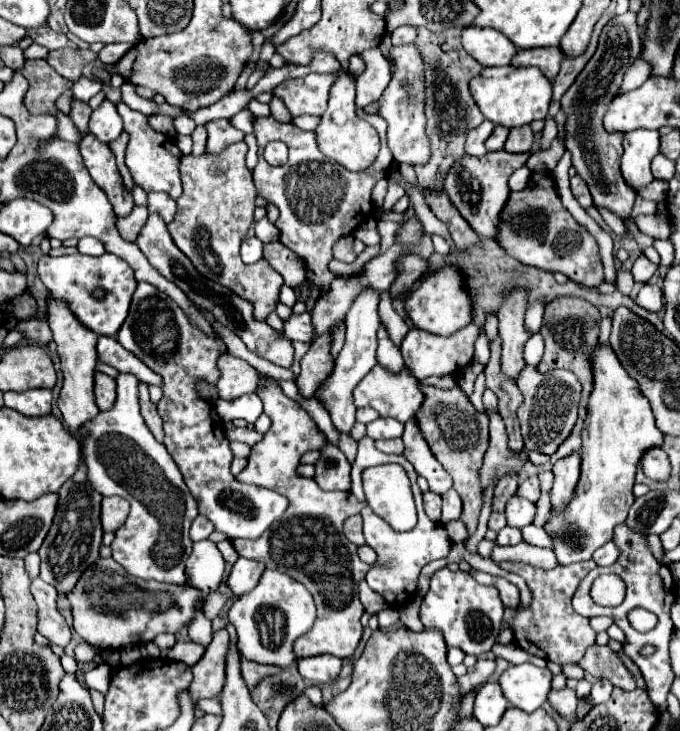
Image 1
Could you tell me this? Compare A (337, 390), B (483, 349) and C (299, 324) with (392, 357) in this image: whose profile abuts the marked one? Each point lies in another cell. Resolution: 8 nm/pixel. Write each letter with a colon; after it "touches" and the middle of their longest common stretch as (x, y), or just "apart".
A: touches (377, 342)
B: apart
C: apart

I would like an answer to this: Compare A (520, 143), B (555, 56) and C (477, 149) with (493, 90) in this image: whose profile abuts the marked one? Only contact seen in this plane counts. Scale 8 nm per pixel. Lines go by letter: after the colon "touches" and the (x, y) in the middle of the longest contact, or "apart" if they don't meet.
A: touches (519, 126)
B: touches (535, 67)
C: touches (490, 121)

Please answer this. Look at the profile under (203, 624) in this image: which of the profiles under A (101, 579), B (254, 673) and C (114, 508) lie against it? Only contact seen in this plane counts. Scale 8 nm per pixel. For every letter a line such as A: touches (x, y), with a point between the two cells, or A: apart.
A: touches (193, 616)
B: apart
C: apart

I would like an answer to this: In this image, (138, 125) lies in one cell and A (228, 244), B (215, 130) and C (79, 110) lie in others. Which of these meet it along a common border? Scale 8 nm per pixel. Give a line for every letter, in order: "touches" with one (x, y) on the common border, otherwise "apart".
A: touches (180, 178)
B: apart
C: apart

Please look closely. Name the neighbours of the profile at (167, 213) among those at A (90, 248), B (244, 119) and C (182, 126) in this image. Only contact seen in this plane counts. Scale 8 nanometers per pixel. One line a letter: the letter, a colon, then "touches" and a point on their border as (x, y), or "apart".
A: apart
B: apart
C: apart

